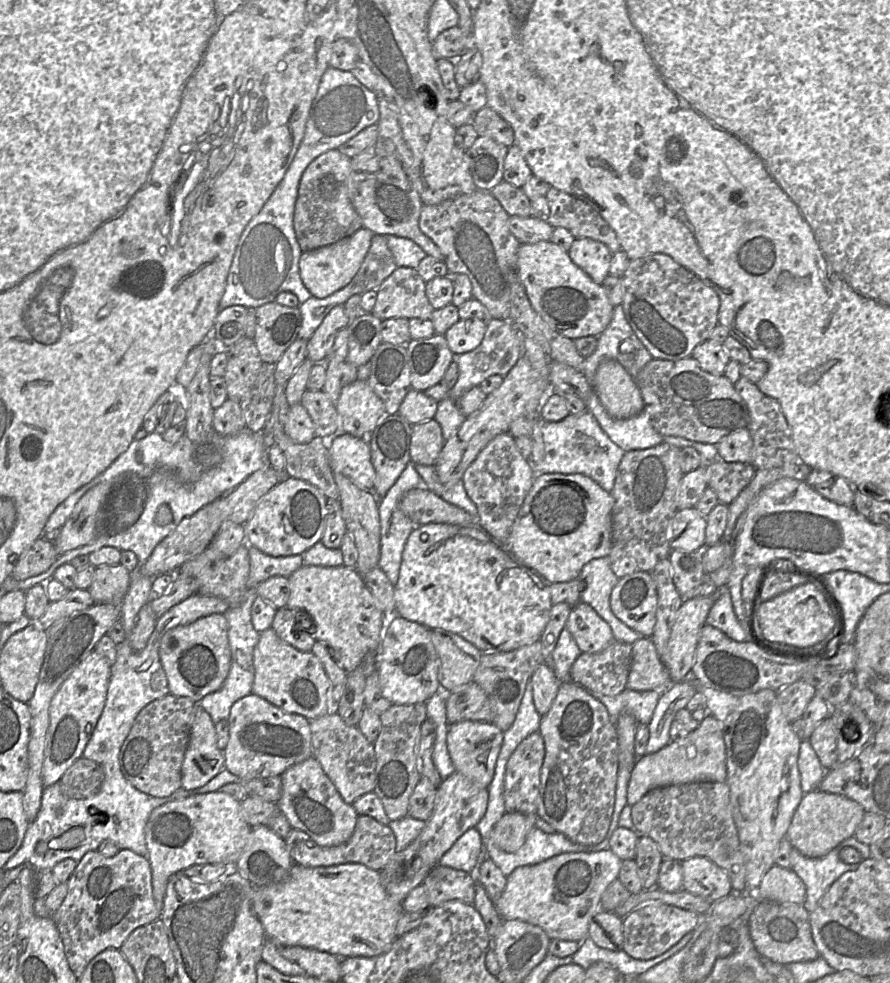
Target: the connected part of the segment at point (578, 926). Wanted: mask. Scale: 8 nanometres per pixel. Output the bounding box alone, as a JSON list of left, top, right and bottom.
[494,848,622,941]

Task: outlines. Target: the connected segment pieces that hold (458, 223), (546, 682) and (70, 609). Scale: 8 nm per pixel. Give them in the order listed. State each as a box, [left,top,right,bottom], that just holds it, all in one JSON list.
[[419,189,521,320],[530,663,561,716],[31,589,95,629]]

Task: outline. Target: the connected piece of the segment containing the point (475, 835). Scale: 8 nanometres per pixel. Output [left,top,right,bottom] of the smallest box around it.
[438,827,484,874]

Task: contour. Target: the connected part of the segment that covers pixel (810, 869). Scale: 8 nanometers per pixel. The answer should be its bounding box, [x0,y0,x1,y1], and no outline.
[790,835,871,914]

